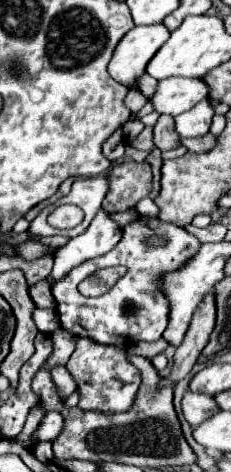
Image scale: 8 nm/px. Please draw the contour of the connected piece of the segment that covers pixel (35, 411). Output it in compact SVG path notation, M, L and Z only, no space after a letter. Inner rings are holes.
M38 402L38 404L36 404L32 410L30 410L30 414L28 414L28 420L26 420L26 426L24 426L22 434L18 436L22 442L26 442L26 444L32 444L30 436L32 436L34 428L40 424L42 416L44 416L44 408L42 408L42 402Z

